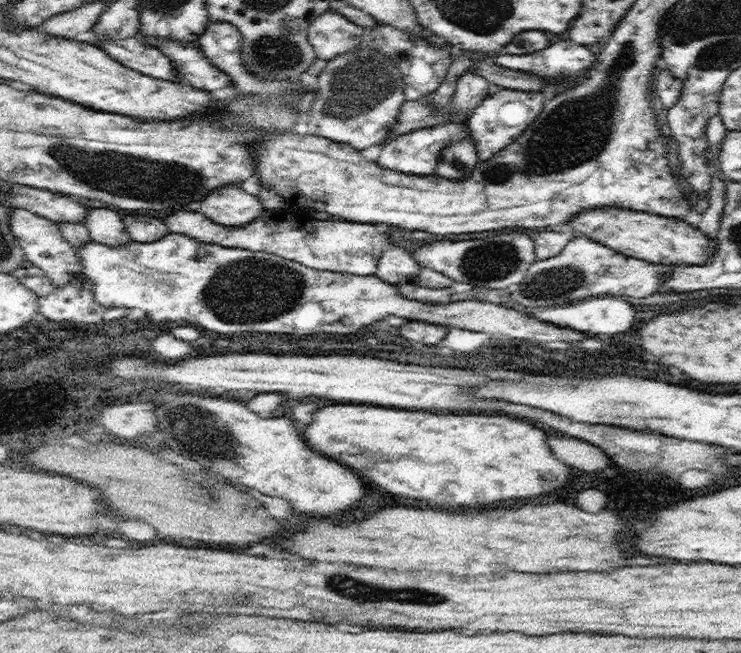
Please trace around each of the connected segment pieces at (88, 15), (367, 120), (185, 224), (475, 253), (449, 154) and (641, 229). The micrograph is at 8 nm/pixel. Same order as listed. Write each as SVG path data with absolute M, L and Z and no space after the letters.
M103 1L89 2L72 12L56 14L47 18L40 25L40 29L55 37L90 43L95 36L94 25L98 22L98 17L108 9L108 6L109 4Z
M362 48L339 54L328 60L322 74L318 75L318 89L314 90L315 99L309 111L308 133L314 136L329 138L336 142L353 146L356 150L364 150L368 146L380 144L387 138L395 120L401 113L404 104L404 83L399 68L393 65L389 56L382 54L375 48Z
M264 209L259 217L242 228L222 226L212 222L204 213L185 210L176 211L164 219L168 232L176 232L192 237L198 242L219 244L226 248L239 248L251 251L272 253L316 270L329 270L358 274L374 275L379 257L390 245L390 237L378 232L376 225L349 222L340 218L314 220L309 211L300 209Z
M524 233L500 234L483 239L434 242L414 251L413 257L421 267L431 268L449 276L456 282L466 282L474 287L511 290L525 280L530 265L536 262L535 244Z
M468 137L463 138L441 150L435 174L458 182L468 178L479 161L475 142Z
M600 207L585 210L573 219L569 222L573 230L626 256L651 263L673 266L708 264L711 256L717 251L717 243L705 232L676 217L663 217L646 211Z

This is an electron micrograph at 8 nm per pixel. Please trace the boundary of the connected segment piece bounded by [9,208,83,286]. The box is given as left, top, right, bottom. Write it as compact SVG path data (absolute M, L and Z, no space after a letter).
M13 208L9 216L9 225L14 238L24 251L25 258L33 262L44 274L52 279L56 286L65 285L72 277L83 274L83 268L77 255L78 247L72 246L62 236L60 225L32 210Z

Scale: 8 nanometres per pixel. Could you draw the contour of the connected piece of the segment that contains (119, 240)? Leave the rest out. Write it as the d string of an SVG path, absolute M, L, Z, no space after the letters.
M90 208L84 220L92 241L108 246L122 246L132 240L126 232L123 218L116 211L104 208Z

